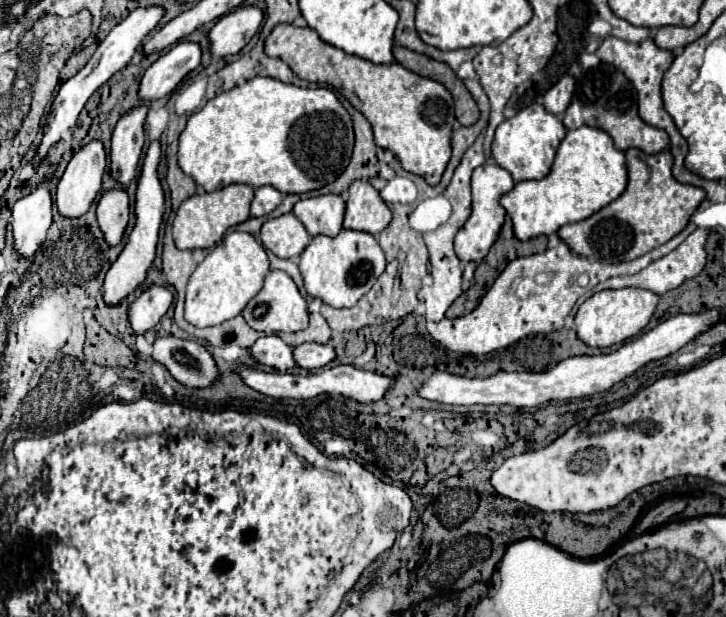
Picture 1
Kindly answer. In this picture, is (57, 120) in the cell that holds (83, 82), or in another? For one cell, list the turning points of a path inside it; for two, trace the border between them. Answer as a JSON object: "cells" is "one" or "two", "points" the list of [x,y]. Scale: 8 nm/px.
{"cells":"one","points":[[70,104]]}

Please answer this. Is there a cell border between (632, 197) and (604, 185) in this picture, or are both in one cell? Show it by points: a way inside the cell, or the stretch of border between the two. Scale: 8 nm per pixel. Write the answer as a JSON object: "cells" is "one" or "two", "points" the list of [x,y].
{"cells":"two","points":[[596,212],[611,204],[613,200],[617,200],[625,191],[625,188],[627,188],[628,170],[626,165]]}

